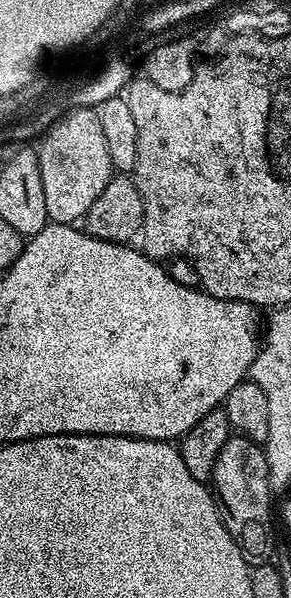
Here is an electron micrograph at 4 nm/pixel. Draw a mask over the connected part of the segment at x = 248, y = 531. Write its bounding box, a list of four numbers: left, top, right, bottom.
[209,434,275,562]

